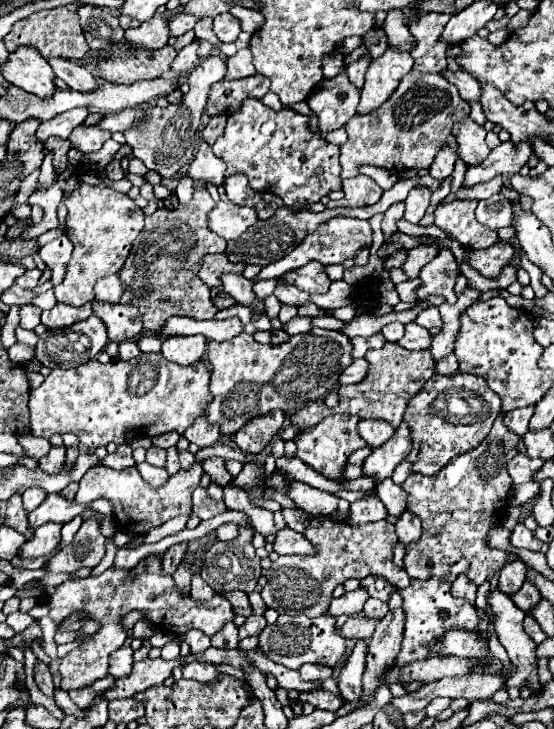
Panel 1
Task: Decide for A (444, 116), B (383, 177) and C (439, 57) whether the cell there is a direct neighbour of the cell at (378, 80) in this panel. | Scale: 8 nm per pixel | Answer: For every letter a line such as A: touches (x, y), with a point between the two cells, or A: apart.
A: touches (387, 99)
B: apart
C: touches (412, 59)

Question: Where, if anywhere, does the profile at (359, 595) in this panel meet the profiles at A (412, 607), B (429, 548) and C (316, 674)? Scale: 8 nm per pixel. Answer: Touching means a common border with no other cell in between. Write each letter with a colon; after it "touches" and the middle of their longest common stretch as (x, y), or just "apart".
A: apart
B: apart
C: apart

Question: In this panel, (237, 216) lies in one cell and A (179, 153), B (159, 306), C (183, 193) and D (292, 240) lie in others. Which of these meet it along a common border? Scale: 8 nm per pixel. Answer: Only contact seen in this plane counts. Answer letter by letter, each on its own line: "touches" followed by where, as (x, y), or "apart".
A: apart
B: touches (211, 227)
C: apart
D: touches (244, 232)

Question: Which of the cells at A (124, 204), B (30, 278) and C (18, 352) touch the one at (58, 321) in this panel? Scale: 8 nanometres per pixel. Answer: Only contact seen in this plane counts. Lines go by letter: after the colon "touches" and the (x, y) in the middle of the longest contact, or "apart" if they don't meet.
A: touches (73, 305)
B: apart
C: apart

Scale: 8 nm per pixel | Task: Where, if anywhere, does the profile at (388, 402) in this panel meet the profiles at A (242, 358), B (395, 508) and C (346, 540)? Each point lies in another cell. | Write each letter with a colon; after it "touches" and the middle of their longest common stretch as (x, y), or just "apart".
A: touches (305, 406)
B: apart
C: apart

